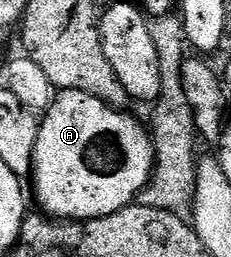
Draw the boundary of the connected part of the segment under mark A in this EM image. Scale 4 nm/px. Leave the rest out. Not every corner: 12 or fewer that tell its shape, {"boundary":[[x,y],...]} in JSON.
{"boundary":[[62,89],[31,171],[46,215],[130,205],[155,167],[129,112]]}

